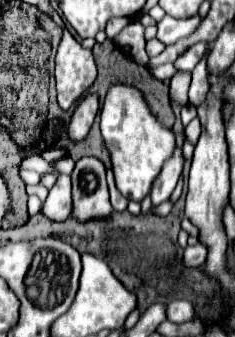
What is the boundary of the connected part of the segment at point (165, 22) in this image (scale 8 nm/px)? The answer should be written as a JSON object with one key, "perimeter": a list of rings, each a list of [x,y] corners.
{"perimeter":[[[164,16],[158,22],[156,38],[162,44],[174,44],[178,38],[190,36],[198,28],[198,24],[200,24],[200,16],[192,16],[192,18],[186,18],[186,20],[176,20],[172,16]]]}

